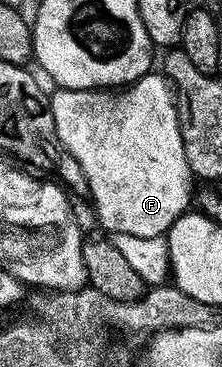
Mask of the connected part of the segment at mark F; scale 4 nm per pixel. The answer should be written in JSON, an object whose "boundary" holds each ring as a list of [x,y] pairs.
{"boundary":[[[151,71],[138,81],[133,82],[129,87],[123,88],[121,91],[103,91],[100,89],[64,89],[55,88],[49,94],[50,110],[54,116],[56,123],[56,131],[58,132],[58,144],[62,146],[66,152],[71,153],[76,159],[76,163],[80,163],[80,167],[86,176],[86,188],[88,190],[89,200],[94,206],[94,214],[98,217],[99,226],[104,230],[111,229],[111,234],[125,235],[128,237],[162,237],[169,233],[172,223],[176,223],[176,219],[187,212],[192,205],[192,189],[190,193],[190,181],[192,182],[192,174],[190,164],[184,155],[184,143],[180,135],[180,123],[178,122],[178,106],[176,98],[172,92],[172,86],[161,72]]]}

